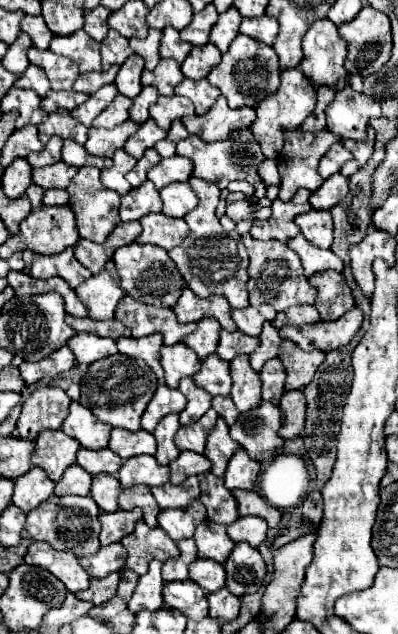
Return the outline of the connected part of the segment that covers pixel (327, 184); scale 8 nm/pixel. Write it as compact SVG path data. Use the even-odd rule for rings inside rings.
M333 174L323 182L323 186L317 192L311 194L309 204L313 208L331 210L337 202L341 202L347 196L347 190L349 190L349 180L341 174Z

